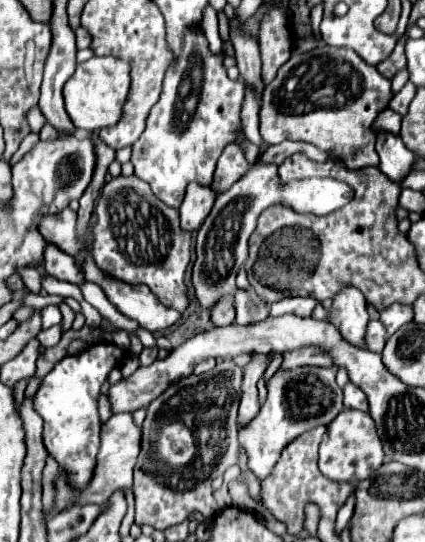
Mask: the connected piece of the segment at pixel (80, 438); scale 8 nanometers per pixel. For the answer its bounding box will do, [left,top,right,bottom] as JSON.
[34,343,126,489]

